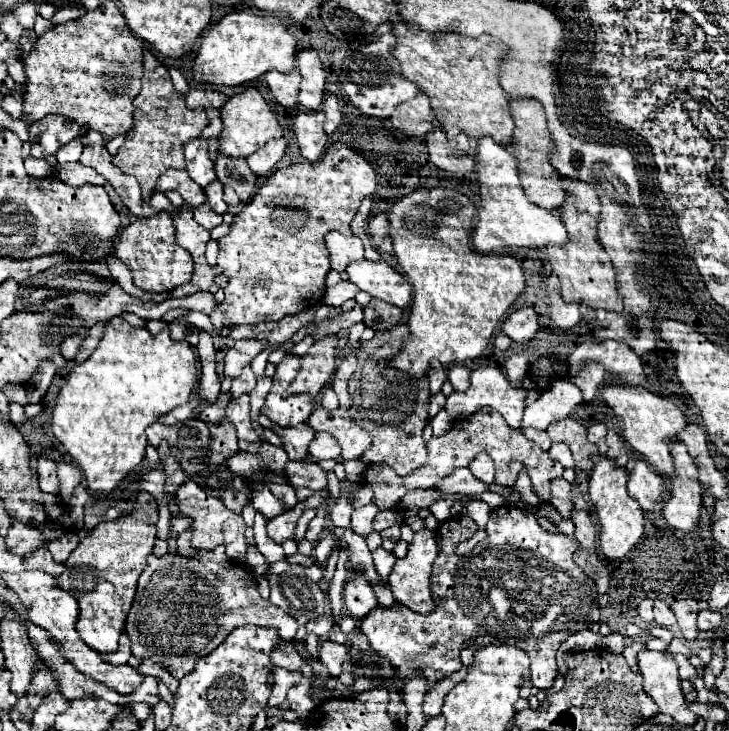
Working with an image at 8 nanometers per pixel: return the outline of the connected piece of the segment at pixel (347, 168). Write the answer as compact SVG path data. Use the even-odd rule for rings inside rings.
M337 141L329 145L321 161L305 161L293 163L285 169L277 169L267 181L259 187L255 197L243 207L241 213L235 215L231 229L219 243L217 267L227 275L225 301L219 305L221 317L211 317L215 329L223 329L225 325L243 325L243 323L259 323L259 321L279 321L285 315L301 313L315 305L325 293L325 275L331 271L329 249L325 245L325 235L329 231L339 231L345 235L353 235L351 221L361 205L361 201L377 189L377 175L369 161L365 161L355 149ZM285 199L303 199L305 209L287 207L281 201Z

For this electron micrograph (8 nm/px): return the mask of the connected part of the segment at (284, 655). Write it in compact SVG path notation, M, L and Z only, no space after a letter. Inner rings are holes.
M285 643L285 649L277 649L277 653L273 653L273 665L277 667L285 667L289 671L301 671L303 663L305 659L293 649L291 643Z

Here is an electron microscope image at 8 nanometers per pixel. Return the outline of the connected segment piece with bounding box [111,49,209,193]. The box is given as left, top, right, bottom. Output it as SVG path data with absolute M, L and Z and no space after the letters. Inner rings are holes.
M143 51L143 91L135 97L135 113L133 125L127 133L127 141L123 147L113 155L111 163L121 169L125 175L131 175L139 181L141 187L151 187L155 191L157 179L169 169L185 169L183 159L183 145L185 141L199 137L201 131L207 127L205 109L189 109L181 95L175 91L169 71L155 59L151 51Z

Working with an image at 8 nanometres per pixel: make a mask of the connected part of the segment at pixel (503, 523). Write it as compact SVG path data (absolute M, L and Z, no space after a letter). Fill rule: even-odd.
M501 505L491 511L489 523L485 527L485 541L469 539L477 533L477 525L473 519L455 515L439 525L435 531L439 557L433 563L433 597L437 601L437 609L429 615L413 613L405 605L393 605L389 609L377 607L365 619L361 619L359 629L367 635L369 645L385 655L391 665L397 669L399 689L403 691L403 679L411 675L413 669L423 671L429 679L429 685L443 679L445 675L459 671L459 651L461 645L477 635L481 629L497 629L497 639L509 645L517 645L529 653L531 659L531 683L539 689L549 689L557 677L557 651L567 637L581 629L589 629L595 621L599 621L599 603L597 603L597 585L583 573L581 567L573 561L573 553L579 549L579 541L567 535L553 535L545 531L533 513L525 513L513 505Z

